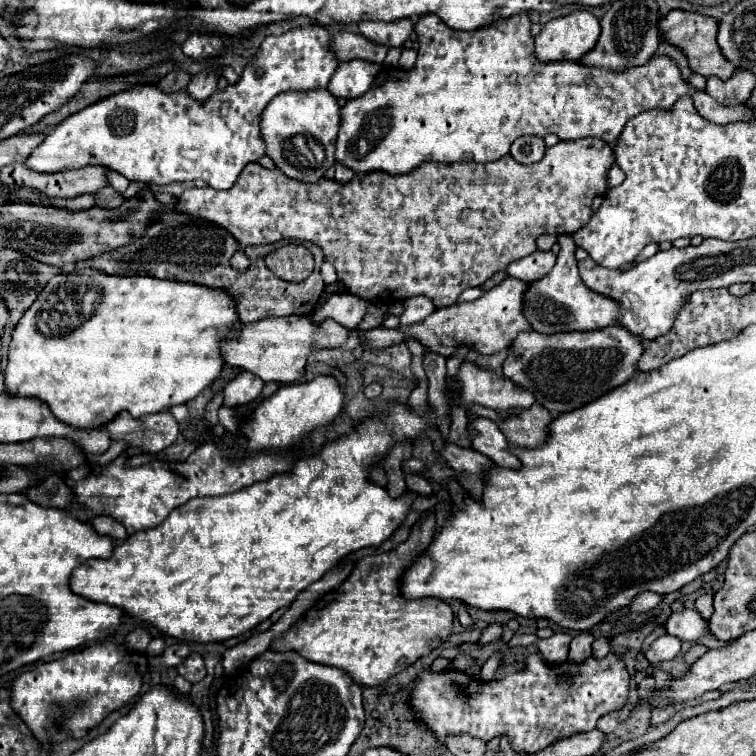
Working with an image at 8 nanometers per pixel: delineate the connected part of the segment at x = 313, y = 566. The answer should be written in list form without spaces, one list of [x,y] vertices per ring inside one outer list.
[[[392,404],[392,414],[390,414],[390,420],[384,420],[384,422],[364,422],[360,424],[350,436],[338,440],[338,442],[332,442],[328,444],[320,454],[316,456],[308,456],[308,458],[302,458],[294,464],[292,472],[290,474],[278,474],[278,476],[272,476],[270,480],[266,482],[256,482],[248,488],[242,488],[238,492],[232,492],[232,494],[224,494],[224,496],[216,496],[216,498],[194,498],[192,502],[186,502],[178,508],[174,508],[170,512],[170,516],[160,522],[158,526],[154,528],[148,528],[148,530],[140,530],[132,536],[128,536],[120,546],[116,544],[114,546],[114,552],[110,558],[106,560],[88,560],[84,564],[80,564],[78,568],[74,568],[72,576],[70,576],[70,590],[86,600],[92,600],[92,602],[104,602],[104,604],[110,604],[110,606],[116,606],[120,608],[126,616],[134,618],[136,622],[146,622],[150,626],[154,626],[158,632],[166,634],[166,636],[172,636],[176,640],[188,640],[188,642],[224,642],[228,638],[234,638],[234,636],[240,636],[248,630],[252,630],[256,624],[264,622],[266,618],[270,618],[278,608],[284,608],[288,604],[294,602],[294,598],[306,590],[312,582],[320,580],[330,568],[334,568],[342,556],[350,554],[350,552],[356,552],[360,548],[368,548],[368,546],[380,546],[384,540],[388,540],[394,530],[406,520],[408,512],[410,512],[410,506],[412,506],[412,500],[416,498],[414,492],[408,492],[404,494],[402,498],[390,498],[388,492],[376,484],[372,484],[368,478],[366,478],[366,470],[368,466],[372,466],[374,462],[380,462],[394,444],[398,444],[400,440],[414,440],[424,428],[426,424],[434,424],[436,422],[436,416],[434,412],[430,410],[426,418],[420,418],[418,414],[410,412],[410,408],[402,406],[402,404]]]

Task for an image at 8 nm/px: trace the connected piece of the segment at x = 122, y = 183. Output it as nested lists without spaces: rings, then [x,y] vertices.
[[[108,170],[108,182],[110,182],[110,186],[116,190],[116,192],[120,192],[120,194],[124,194],[124,190],[128,188],[128,180],[124,180],[124,176],[120,176],[118,172],[112,172],[112,170]]]

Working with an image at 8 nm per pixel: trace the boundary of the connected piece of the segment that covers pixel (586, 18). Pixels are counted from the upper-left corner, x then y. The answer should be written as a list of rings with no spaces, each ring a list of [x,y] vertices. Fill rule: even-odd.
[[[574,12],[550,20],[534,40],[540,62],[578,62],[600,36],[598,18],[590,12]]]

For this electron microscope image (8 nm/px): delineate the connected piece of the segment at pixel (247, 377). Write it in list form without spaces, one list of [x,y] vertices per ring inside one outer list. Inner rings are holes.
[[[240,372],[232,382],[224,388],[224,404],[226,406],[242,406],[256,400],[262,392],[264,382],[252,372]]]

